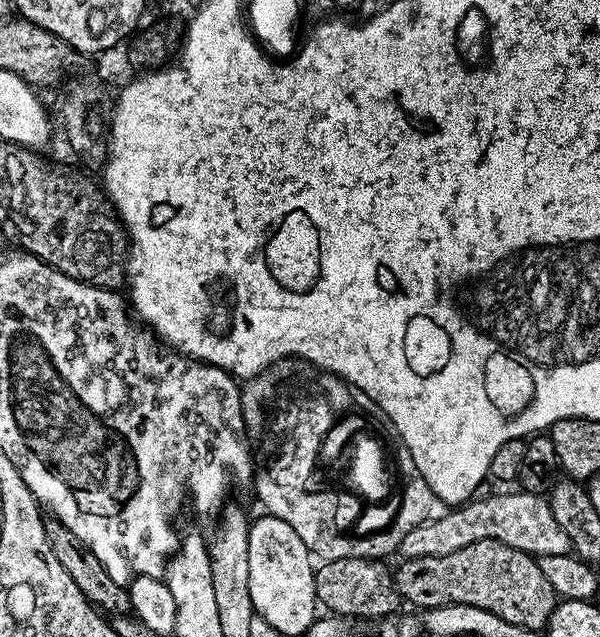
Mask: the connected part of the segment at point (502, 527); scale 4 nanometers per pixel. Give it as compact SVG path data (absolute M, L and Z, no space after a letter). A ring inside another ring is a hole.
M520 489L514 491L514 495L492 493L485 498L472 498L464 505L449 509L438 520L431 520L412 529L402 541L400 558L443 557L447 553L455 553L455 549L463 549L467 545L475 545L475 541L488 539L503 541L503 545L511 545L534 557L566 554L569 538L555 521L548 498L531 495Z

